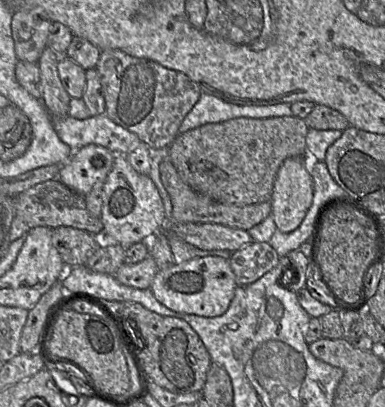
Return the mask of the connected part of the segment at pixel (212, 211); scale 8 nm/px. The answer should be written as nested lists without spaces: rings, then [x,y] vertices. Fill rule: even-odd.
[[[164,159],[159,170],[161,181],[172,203],[172,213],[169,221],[178,223],[215,223],[248,231],[272,215],[272,205],[269,201],[253,205],[224,204],[195,191],[182,180],[170,159]]]

